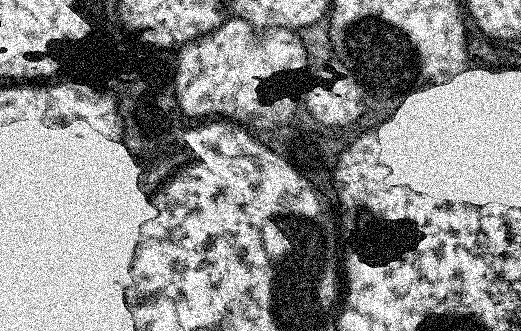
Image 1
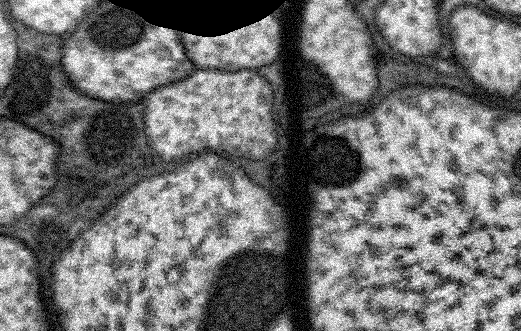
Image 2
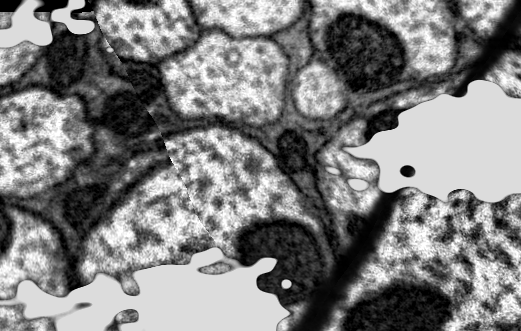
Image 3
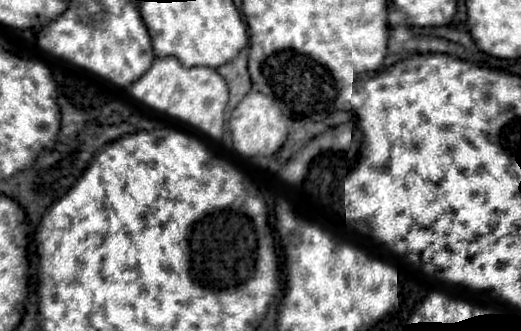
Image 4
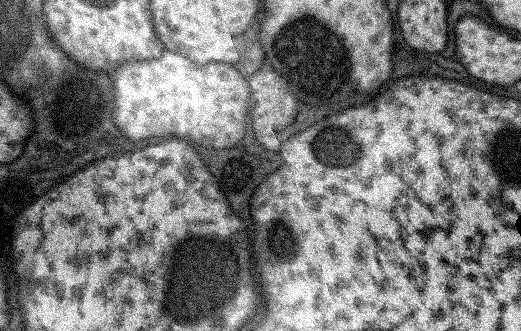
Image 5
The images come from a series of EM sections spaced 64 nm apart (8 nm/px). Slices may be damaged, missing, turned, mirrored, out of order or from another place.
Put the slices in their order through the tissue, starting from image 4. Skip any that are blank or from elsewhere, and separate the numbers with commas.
4, 3, 1, 5, 2

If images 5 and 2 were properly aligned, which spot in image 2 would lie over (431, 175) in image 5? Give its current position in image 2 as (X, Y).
(450, 189)

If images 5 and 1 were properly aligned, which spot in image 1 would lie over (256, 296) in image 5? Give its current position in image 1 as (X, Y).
(335, 283)

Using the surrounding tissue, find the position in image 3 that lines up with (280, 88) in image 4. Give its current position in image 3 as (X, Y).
(346, 55)

